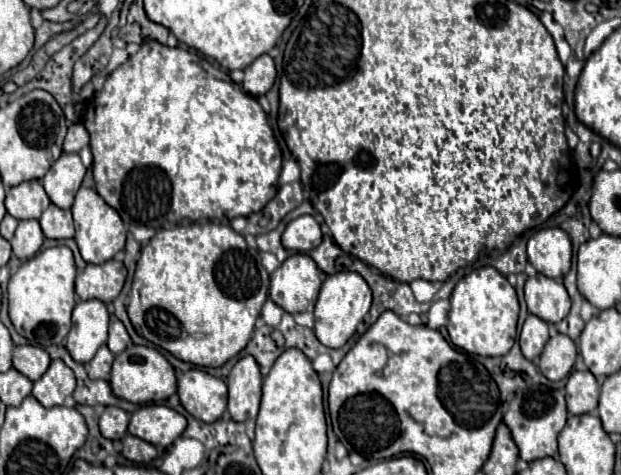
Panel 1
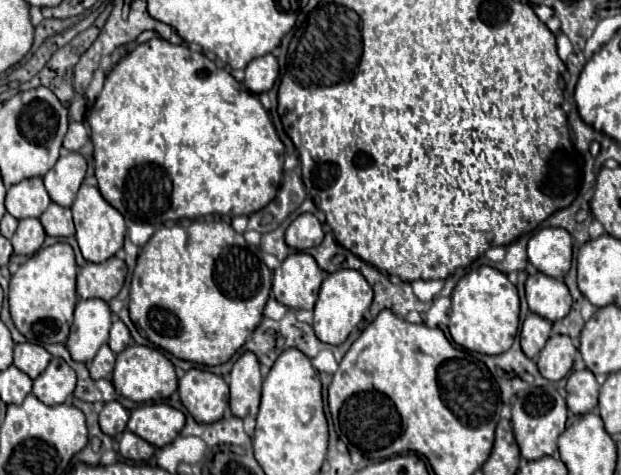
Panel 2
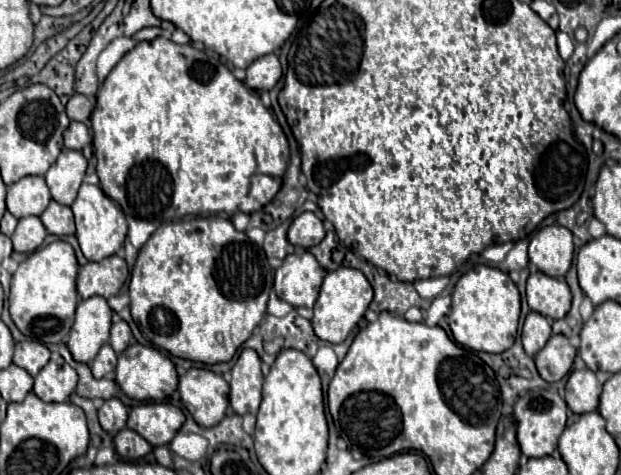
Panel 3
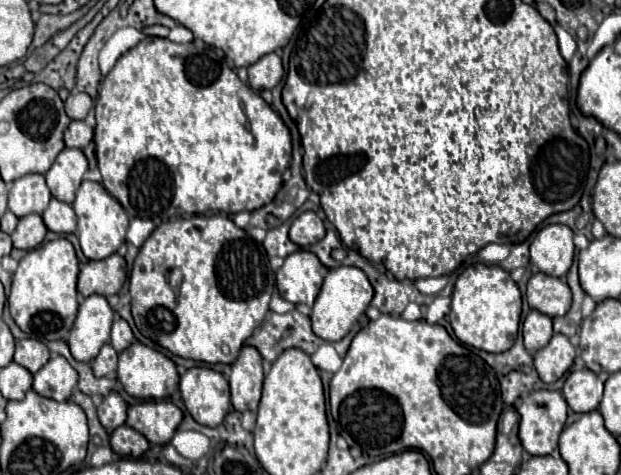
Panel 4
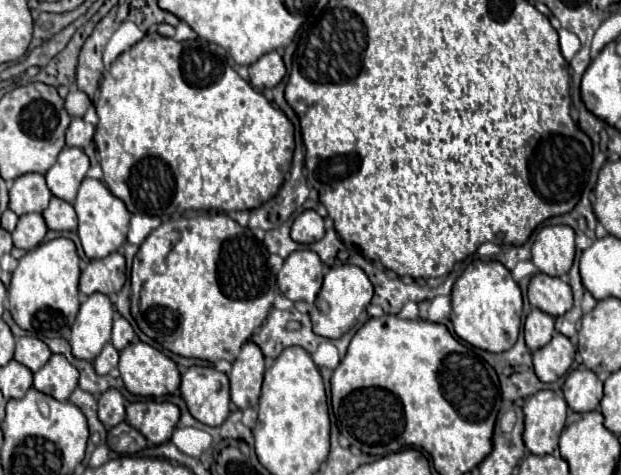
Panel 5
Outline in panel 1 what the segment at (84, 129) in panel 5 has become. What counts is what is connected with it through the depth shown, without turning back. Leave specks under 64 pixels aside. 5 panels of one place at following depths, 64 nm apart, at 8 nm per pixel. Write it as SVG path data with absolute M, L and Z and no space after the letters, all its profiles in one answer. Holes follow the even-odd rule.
M74 122L68 126L68 134L64 140L64 152L80 152L90 142L84 124Z

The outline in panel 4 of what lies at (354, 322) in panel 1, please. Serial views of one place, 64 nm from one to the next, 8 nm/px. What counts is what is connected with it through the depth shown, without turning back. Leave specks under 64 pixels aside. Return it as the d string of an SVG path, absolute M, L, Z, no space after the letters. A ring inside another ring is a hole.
M338 266L326 274L322 290L318 294L314 306L312 306L312 330L316 336L320 336L326 342L338 342L342 340L350 328L358 322L358 318L364 314L372 300L372 284L368 282L366 274L356 266Z

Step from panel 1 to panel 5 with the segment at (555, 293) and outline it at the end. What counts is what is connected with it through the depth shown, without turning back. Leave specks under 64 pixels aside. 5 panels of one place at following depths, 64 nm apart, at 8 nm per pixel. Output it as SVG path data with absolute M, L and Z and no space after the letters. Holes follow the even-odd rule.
M540 272L530 280L528 300L534 308L540 308L550 316L562 316L572 308L572 288L562 278Z

